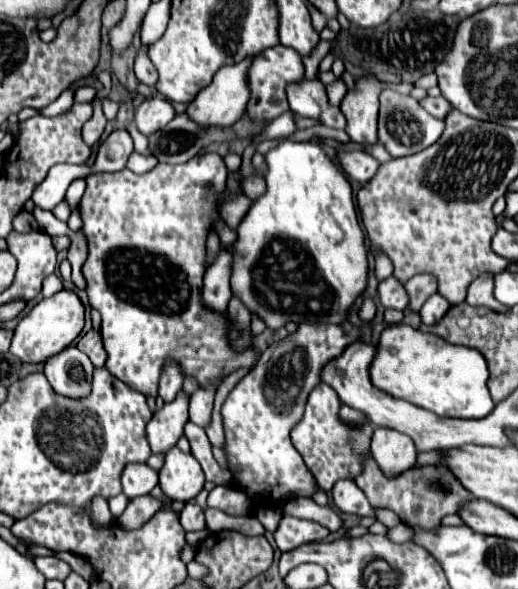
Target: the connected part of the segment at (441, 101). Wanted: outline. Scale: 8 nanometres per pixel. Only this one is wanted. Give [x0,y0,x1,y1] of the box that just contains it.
[419,96,451,118]

